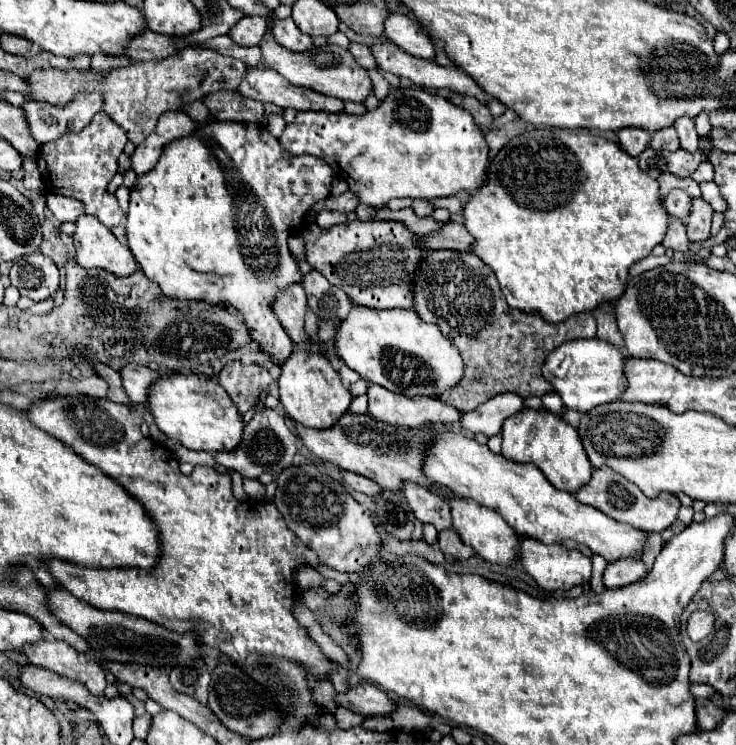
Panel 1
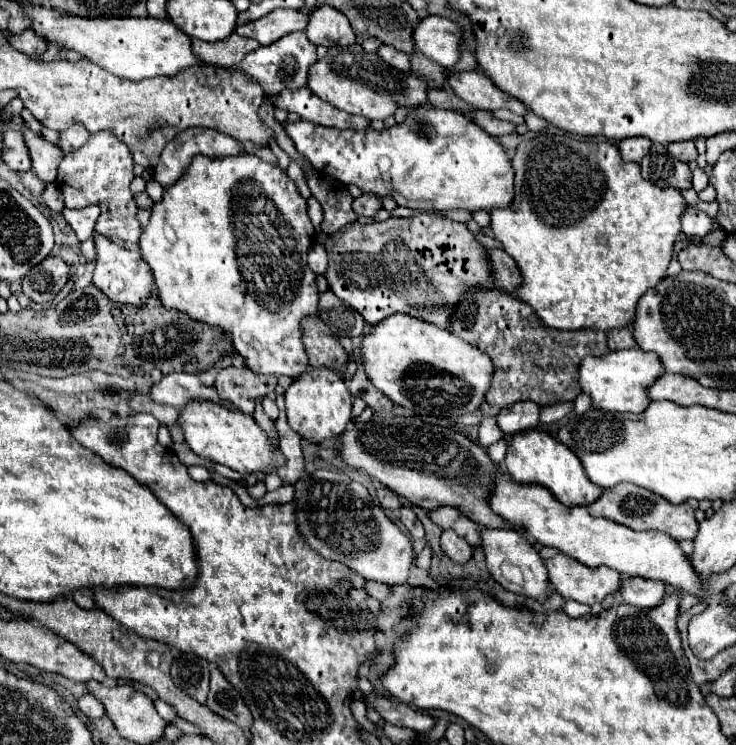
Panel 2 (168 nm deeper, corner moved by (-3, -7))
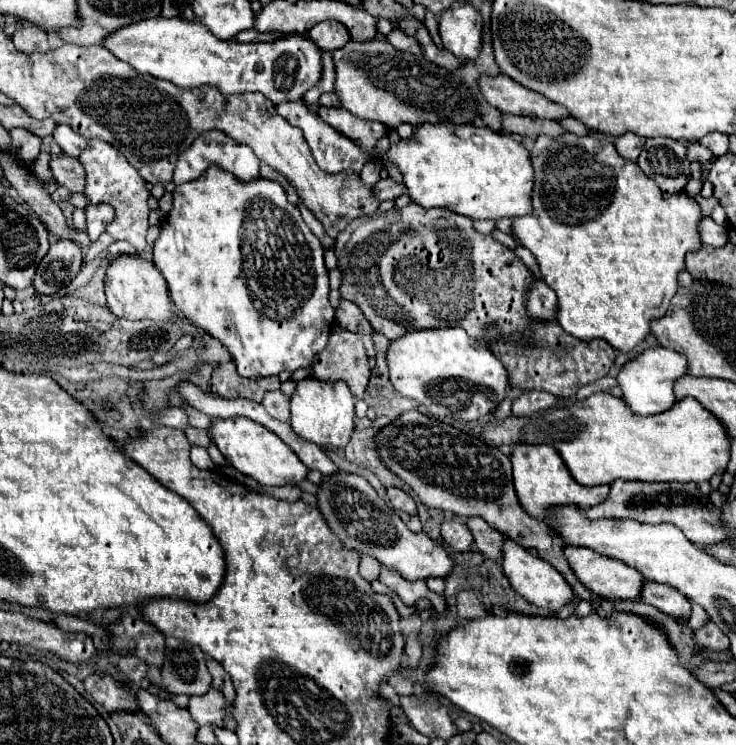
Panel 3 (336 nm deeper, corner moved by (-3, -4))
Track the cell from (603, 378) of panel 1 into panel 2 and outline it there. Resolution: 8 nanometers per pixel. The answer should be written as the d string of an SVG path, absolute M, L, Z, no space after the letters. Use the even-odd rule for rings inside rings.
M619 349L609 351L603 357L585 357L577 369L579 373L579 387L581 393L591 397L591 405L603 411L629 411L629 413L641 413L647 409L647 387L663 373L659 357L655 353L645 353L641 349Z

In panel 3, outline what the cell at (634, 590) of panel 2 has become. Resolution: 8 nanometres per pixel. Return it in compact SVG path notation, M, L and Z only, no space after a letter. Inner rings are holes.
M647 580L641 592L641 600L675 618L689 620L691 616L691 602L683 594L679 594L679 590L667 584L657 584L657 582Z

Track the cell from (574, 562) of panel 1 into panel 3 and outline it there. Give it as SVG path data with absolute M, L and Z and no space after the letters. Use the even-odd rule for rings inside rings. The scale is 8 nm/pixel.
M567 548L565 556L575 572L575 576L597 596L601 598L609 598L609 600L637 600L641 596L643 590L643 574L639 574L639 570L619 562L619 560L611 560L605 558L603 554L595 554L595 550L587 550L587 548Z

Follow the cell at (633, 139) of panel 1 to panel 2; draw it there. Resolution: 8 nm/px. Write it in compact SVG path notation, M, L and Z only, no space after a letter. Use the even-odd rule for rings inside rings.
M629 137L629 139L621 139L617 143L617 147L621 151L623 161L639 163L647 155L647 151L651 149L651 141L645 137Z

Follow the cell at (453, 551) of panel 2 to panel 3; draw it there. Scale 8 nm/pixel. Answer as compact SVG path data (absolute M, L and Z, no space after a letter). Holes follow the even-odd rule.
M447 518L441 524L441 538L445 544L449 544L451 548L465 552L471 548L473 544L473 536L471 530L467 528L465 520L457 520L457 518Z

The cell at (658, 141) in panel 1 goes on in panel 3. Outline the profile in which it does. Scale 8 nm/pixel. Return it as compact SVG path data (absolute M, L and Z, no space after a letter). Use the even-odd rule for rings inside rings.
M691 142L691 144L687 144L687 158L689 158L689 162L709 164L713 160L713 154L705 146L701 146L699 142Z

